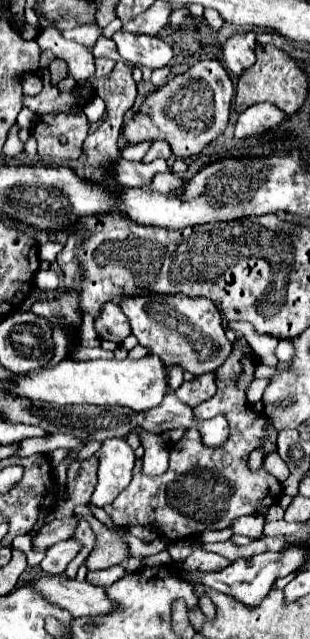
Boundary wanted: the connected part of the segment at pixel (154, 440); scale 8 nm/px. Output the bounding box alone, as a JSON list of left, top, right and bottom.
[131,428,169,475]

